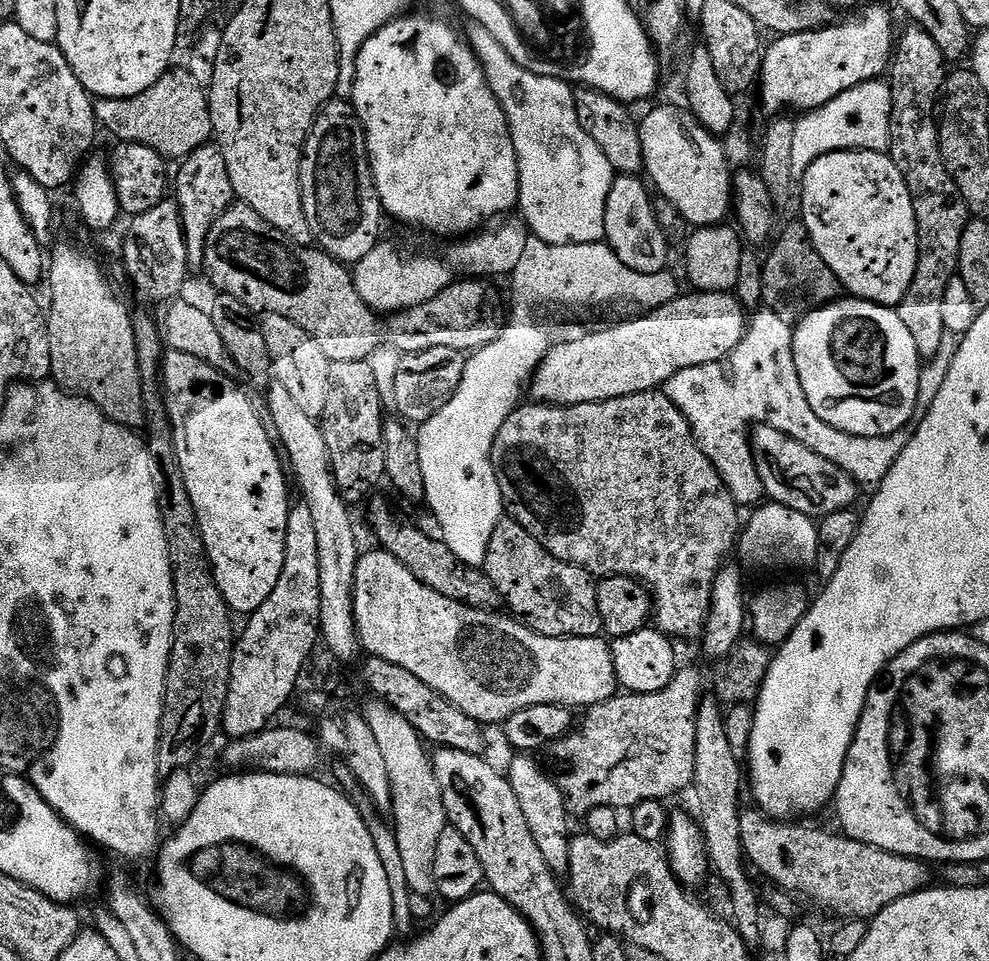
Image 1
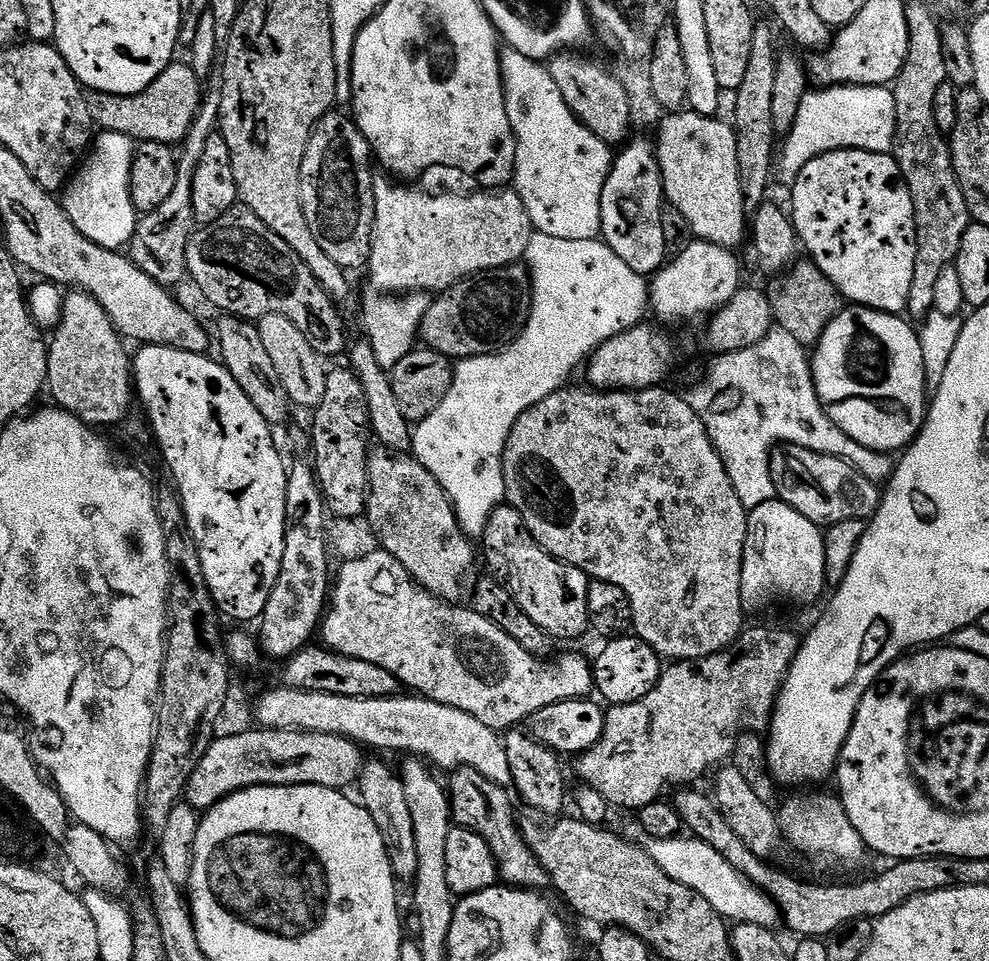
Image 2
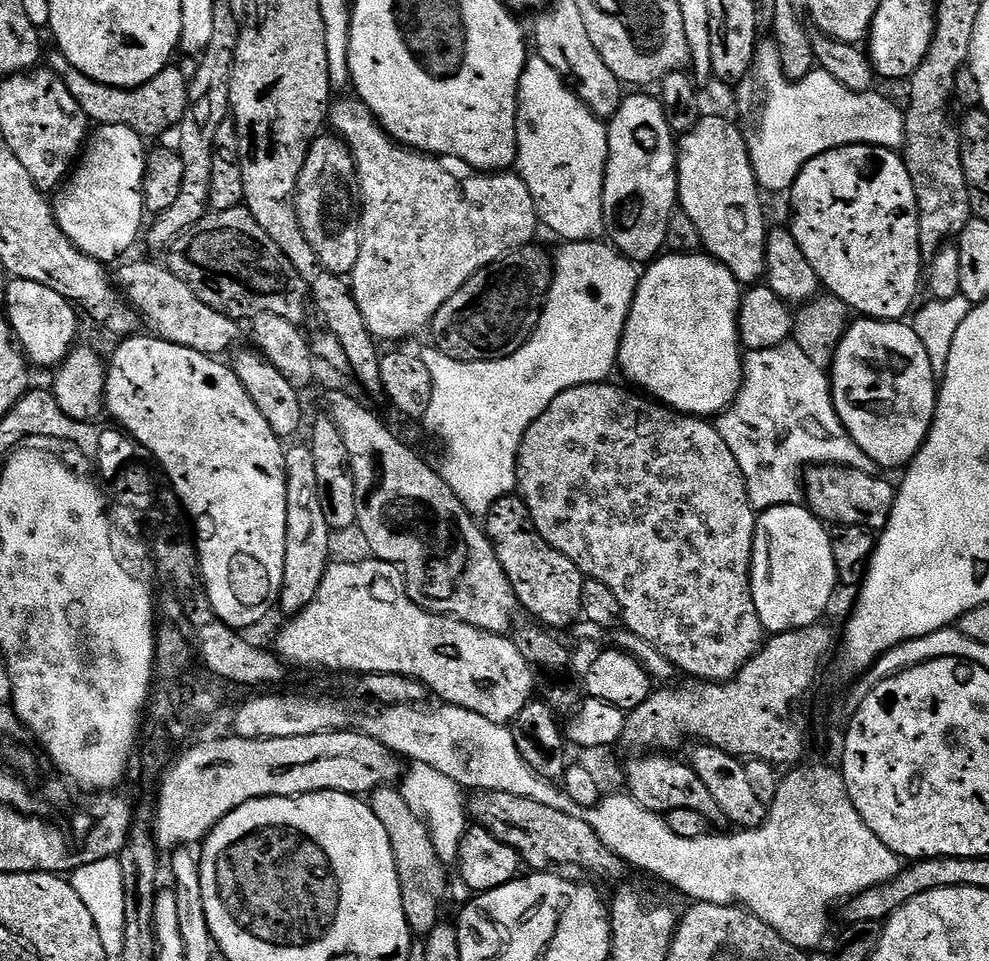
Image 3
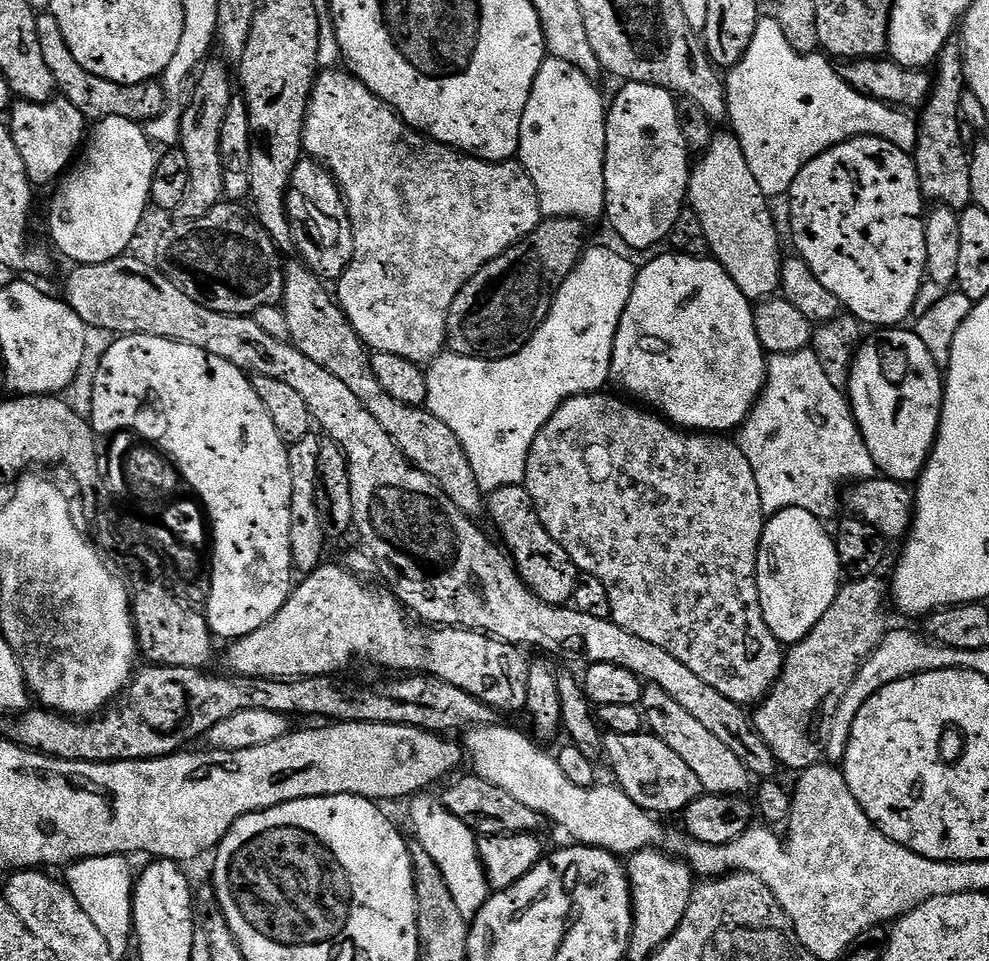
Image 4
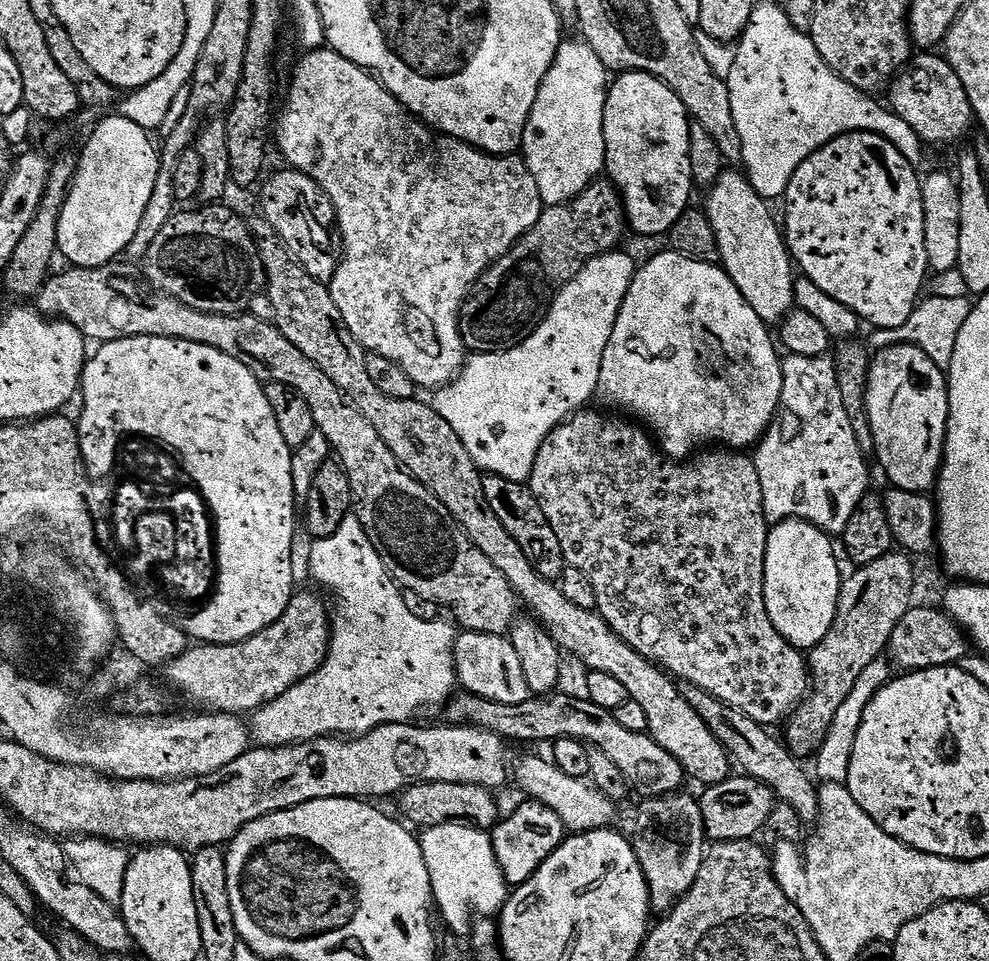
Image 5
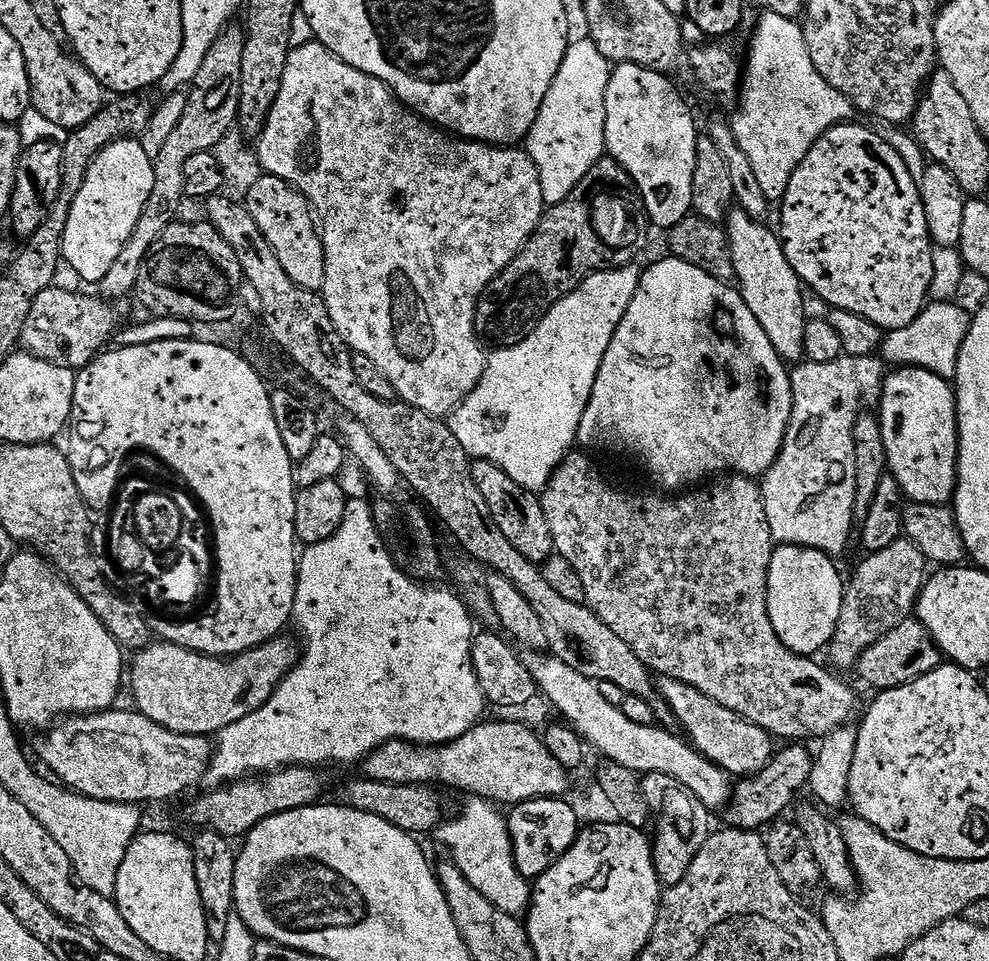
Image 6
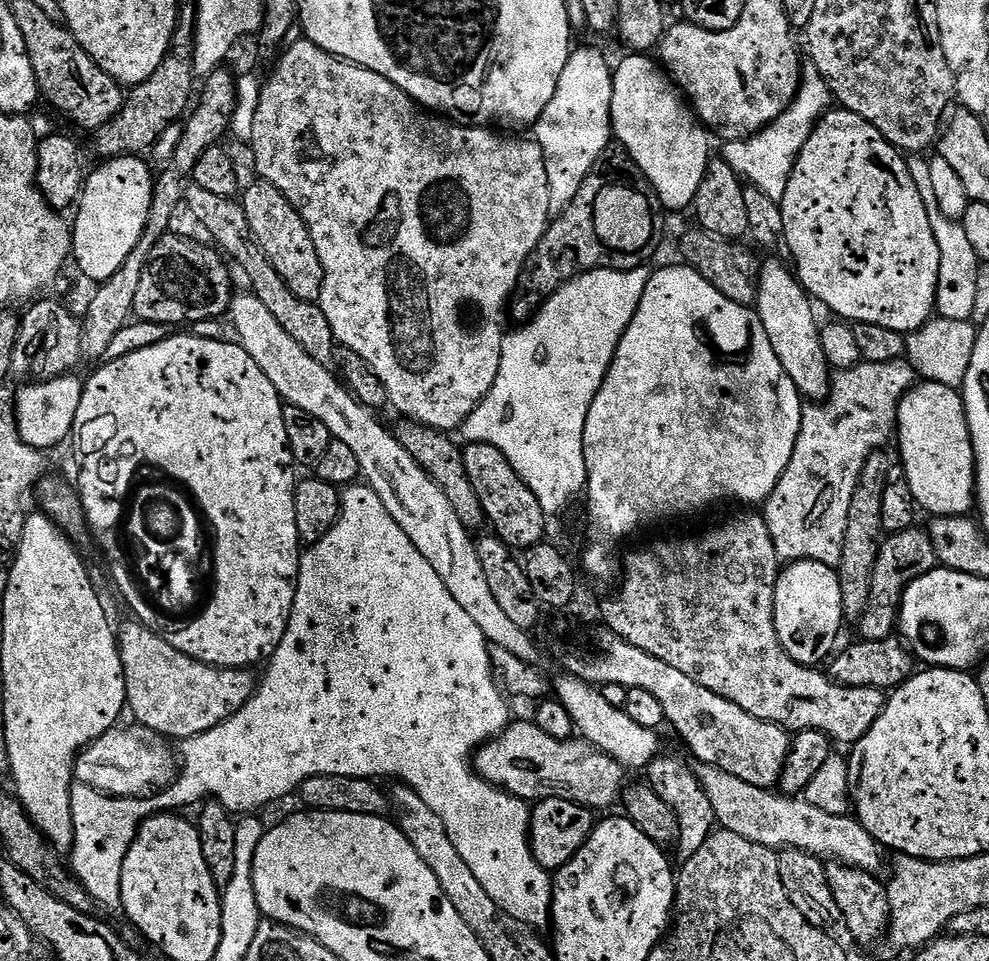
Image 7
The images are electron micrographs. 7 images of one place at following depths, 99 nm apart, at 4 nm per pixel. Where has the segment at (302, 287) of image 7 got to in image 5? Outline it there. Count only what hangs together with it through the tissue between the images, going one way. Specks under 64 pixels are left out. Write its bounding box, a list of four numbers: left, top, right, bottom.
[259,170,338,281]

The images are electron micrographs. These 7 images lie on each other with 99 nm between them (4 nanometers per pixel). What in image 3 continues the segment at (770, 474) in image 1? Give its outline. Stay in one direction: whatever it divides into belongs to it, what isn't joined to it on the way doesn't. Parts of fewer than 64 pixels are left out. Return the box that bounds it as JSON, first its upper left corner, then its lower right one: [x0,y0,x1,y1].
[802,464,898,530]

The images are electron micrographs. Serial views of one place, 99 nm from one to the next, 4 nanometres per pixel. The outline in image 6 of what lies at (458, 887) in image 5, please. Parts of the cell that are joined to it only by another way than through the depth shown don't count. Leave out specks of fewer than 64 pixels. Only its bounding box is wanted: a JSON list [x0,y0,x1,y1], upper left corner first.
[438,798,532,918]

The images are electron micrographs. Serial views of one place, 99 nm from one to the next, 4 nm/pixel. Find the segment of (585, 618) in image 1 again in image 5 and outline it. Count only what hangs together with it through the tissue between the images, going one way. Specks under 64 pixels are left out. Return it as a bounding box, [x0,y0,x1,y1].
[484,474,566,582]

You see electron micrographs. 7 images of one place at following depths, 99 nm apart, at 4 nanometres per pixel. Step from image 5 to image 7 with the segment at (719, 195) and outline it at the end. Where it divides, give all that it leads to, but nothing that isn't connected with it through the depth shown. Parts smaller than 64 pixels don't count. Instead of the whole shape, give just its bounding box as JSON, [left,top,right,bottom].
[754,260,830,401]

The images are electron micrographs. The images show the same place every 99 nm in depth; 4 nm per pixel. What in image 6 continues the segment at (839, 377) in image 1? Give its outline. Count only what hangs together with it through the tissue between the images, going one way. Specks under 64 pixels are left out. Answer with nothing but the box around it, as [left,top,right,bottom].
[878,367,960,505]

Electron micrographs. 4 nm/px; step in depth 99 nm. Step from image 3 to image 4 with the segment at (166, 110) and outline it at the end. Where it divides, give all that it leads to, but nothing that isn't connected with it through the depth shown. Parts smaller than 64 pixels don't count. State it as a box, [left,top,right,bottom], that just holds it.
[36,13,168,124]

